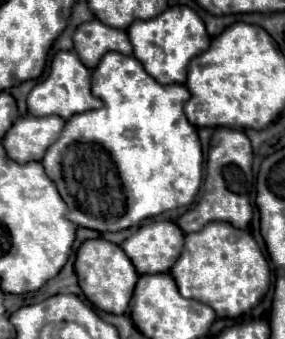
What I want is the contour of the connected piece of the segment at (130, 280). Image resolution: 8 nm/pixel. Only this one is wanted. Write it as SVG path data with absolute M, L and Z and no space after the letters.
M102 238L86 240L76 254L74 270L76 270L78 284L80 284L82 292L96 308L110 312L110 314L124 314L126 312L128 302L134 292L134 286L138 282L138 272L132 266L132 262L128 262L128 256L124 254L124 250L118 244L106 242Z

